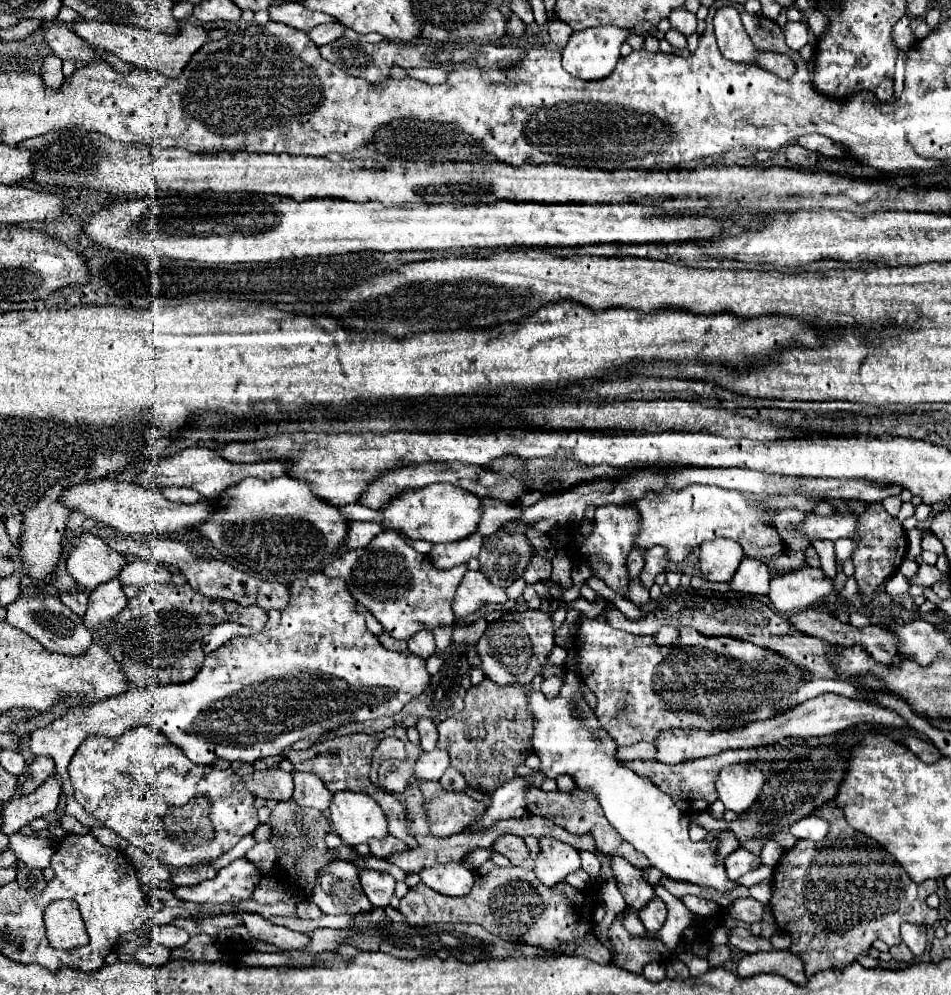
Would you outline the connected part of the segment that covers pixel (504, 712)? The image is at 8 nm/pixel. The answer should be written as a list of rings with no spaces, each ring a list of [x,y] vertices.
[[[483,679],[467,691],[465,709],[437,725],[437,747],[449,753],[451,765],[463,773],[473,789],[479,789],[481,771],[513,771],[517,763],[523,764],[532,753],[533,723],[525,701],[523,685],[497,685],[495,681]]]

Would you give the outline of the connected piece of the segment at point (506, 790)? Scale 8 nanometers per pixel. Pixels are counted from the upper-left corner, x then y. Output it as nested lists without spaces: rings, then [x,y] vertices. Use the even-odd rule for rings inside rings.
[[[515,777],[505,785],[501,785],[499,789],[495,789],[495,793],[491,795],[491,805],[487,807],[481,821],[477,821],[471,829],[487,829],[499,819],[525,815],[527,813],[525,795],[523,795],[525,787],[531,787],[531,781],[523,777]]]

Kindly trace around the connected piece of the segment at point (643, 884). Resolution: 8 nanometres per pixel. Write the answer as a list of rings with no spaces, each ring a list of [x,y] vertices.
[[[607,855],[607,859],[609,859],[609,865],[615,873],[617,887],[629,907],[641,909],[643,905],[649,903],[649,899],[655,897],[653,887],[643,879],[643,875],[637,867],[629,865],[629,861],[625,861],[619,855]]]

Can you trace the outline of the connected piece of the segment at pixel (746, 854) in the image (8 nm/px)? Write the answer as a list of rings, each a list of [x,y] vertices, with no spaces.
[[[737,849],[733,851],[727,859],[725,859],[725,871],[727,871],[727,877],[731,881],[737,881],[741,875],[745,875],[749,869],[755,869],[761,865],[761,859],[757,855],[753,855],[751,851],[747,849]]]

